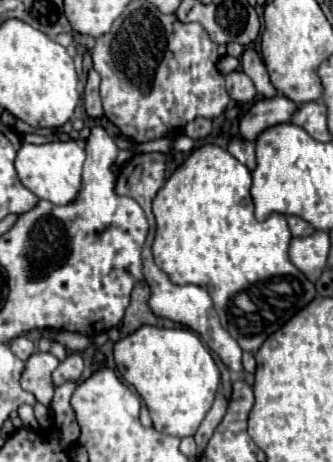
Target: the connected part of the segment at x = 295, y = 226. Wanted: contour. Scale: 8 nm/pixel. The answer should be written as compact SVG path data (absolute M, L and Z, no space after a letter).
M288 217L288 227L292 237L304 237L304 235L312 235L314 229L300 217Z

